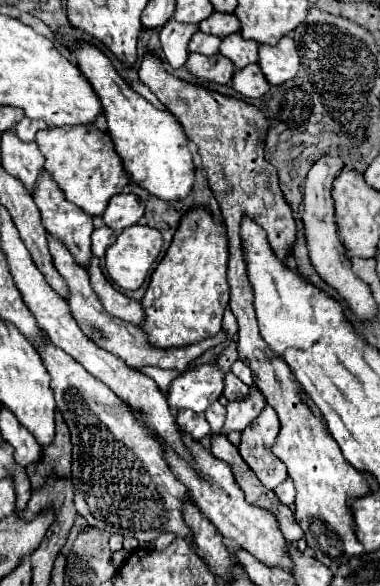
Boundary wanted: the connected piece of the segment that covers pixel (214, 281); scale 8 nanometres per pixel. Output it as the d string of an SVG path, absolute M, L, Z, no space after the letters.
M208 205L190 207L180 219L172 245L168 247L164 259L158 263L156 271L152 273L148 291L142 299L142 307L146 313L146 321L142 323L142 329L148 333L152 345L162 349L184 347L214 337L222 329L222 313L228 307L228 297L230 297L226 267L228 267L228 239L226 239L224 223L212 215Z

